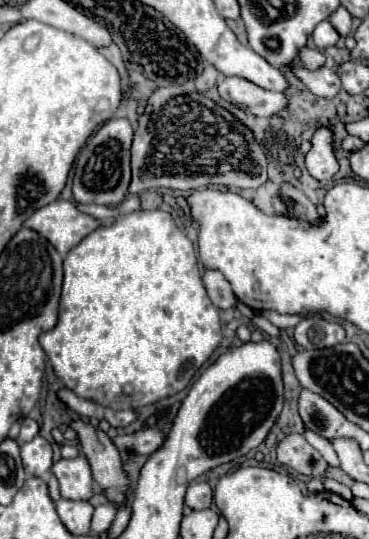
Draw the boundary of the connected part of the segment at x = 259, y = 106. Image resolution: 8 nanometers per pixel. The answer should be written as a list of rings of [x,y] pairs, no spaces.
[[[225,77],[217,83],[217,87],[219,87],[219,95],[225,101],[237,107],[245,107],[247,113],[253,113],[259,117],[273,117],[279,111],[287,109],[289,105],[283,93],[261,89],[259,85],[241,77]]]

